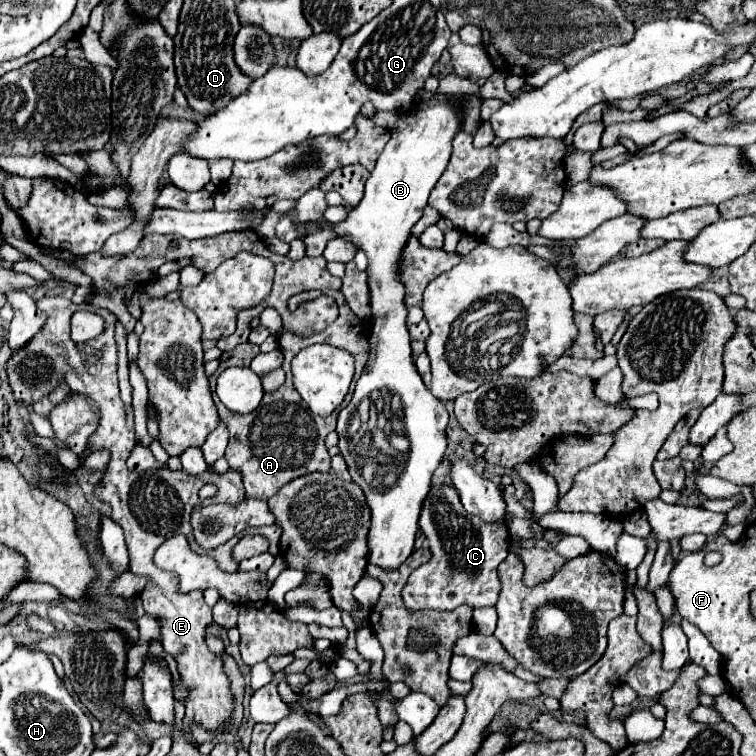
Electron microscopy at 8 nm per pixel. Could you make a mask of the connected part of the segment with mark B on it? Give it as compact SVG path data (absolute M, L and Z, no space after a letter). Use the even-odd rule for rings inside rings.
M455 100L417 104L399 116L391 128L391 140L373 168L365 196L349 218L335 224L335 232L359 246L369 256L369 288L373 310L373 356L357 380L351 402L337 416L339 450L345 458L353 482L357 482L371 508L369 562L395 570L413 552L419 532L417 518L421 502L429 492L431 474L441 464L447 438L447 408L423 384L411 354L407 330L407 306L401 302L401 282L393 278L397 254L411 234L411 226L421 218L431 190L445 172L451 158L451 142L461 130L461 106Z

